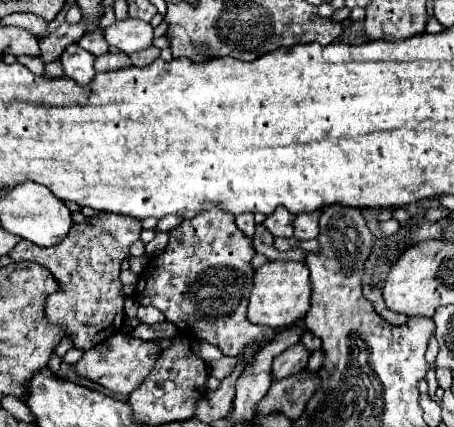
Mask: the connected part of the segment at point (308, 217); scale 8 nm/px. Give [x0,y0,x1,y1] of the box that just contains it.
[293,211,321,241]

